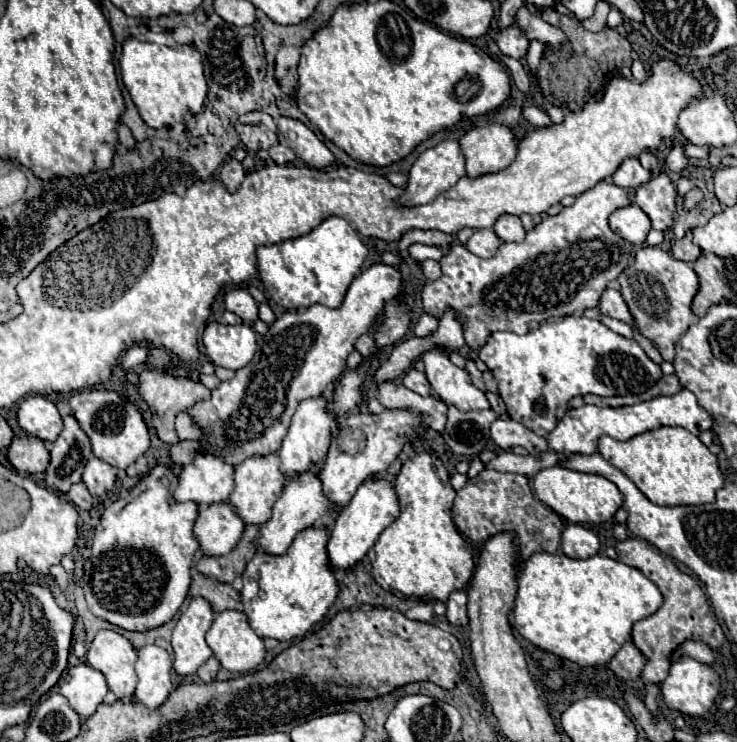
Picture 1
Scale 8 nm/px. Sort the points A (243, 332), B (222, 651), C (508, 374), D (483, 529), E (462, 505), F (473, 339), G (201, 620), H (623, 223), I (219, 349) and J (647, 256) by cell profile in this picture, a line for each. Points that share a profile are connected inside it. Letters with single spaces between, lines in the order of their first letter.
A I
B
C
D E
F
G
H
J

